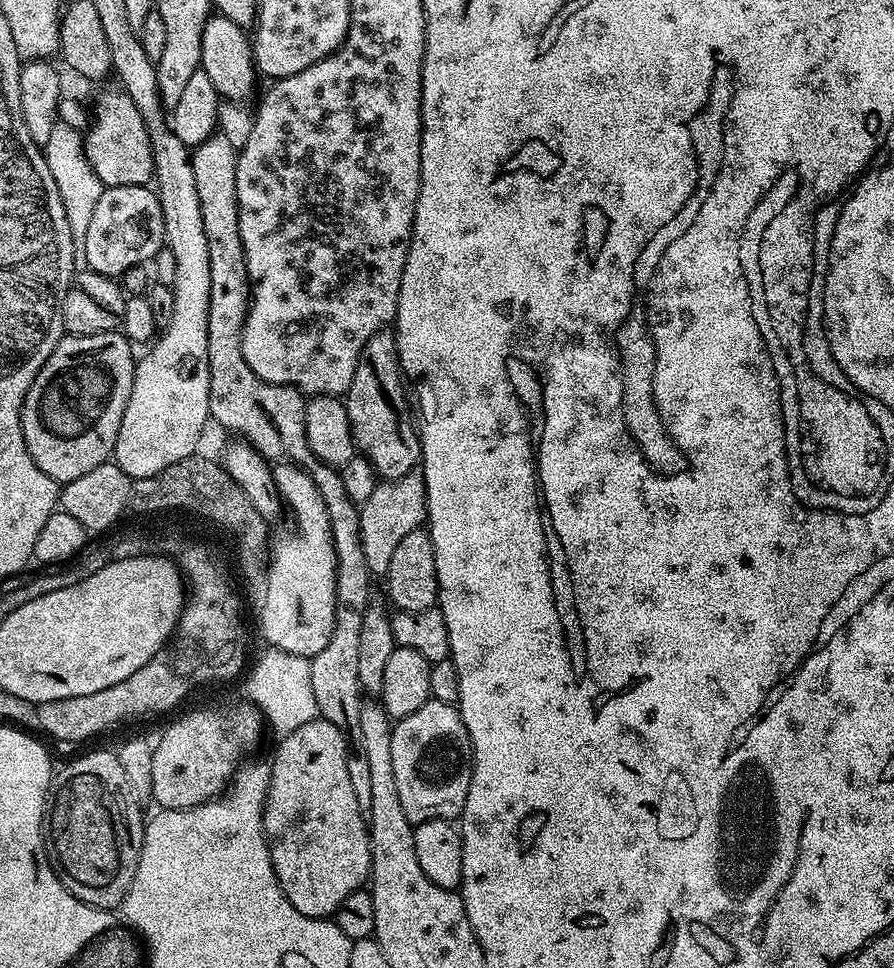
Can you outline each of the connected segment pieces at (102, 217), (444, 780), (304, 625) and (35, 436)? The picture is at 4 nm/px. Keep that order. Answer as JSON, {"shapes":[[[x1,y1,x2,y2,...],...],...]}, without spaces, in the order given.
{"shapes":[[[105,187,86,229,87,271,120,278,128,267,151,261,165,247,162,206,151,187]],[[430,698,414,714,397,721,392,728,391,757,394,778,397,779,398,798,401,799,402,810,413,825,427,820,455,821,464,811,472,777,472,744,469,742,469,734,462,722,459,707]],[[284,463,288,464,276,464,274,468,277,490,296,528,271,541,268,581,259,601,260,632,271,647,311,658,326,650,334,630,336,551,330,514,326,514,326,502,322,502,314,478,299,464]],[[120,330,103,332,102,334,90,334,89,336,73,336,68,334,58,342,58,346,54,346,50,358,46,358,46,362,38,370,38,374,26,394,24,405,20,411,22,434,24,435,26,450,30,454,30,458,34,458,36,465,46,474,50,474,50,478,54,478,57,485,63,486,74,482,74,478,82,478,82,474,86,474,89,470,94,470,94,466,109,463,110,457,115,453,118,430,122,426,122,414,126,414,126,402,130,402,130,390,134,386,134,374,136,373,138,356,137,353,132,353,132,349,134,349,133,342]]]}

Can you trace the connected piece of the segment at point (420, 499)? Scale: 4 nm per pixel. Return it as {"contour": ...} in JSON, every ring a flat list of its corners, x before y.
{"contour":[[413,470,402,474,402,478,380,480,374,494,370,494,370,498,366,498,366,502,359,505,359,509,360,537,362,550,366,553,366,566,373,577,387,577,394,549,402,543,402,538,406,538,406,534,410,534,410,530,425,523,428,507,423,471]]}

